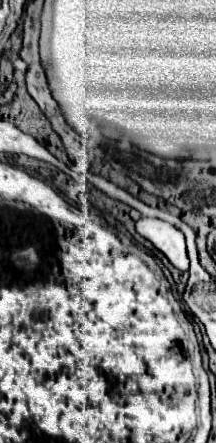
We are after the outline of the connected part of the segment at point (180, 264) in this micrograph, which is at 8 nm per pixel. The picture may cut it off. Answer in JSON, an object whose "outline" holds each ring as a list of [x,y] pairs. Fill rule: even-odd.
{"outline":[[[141,217],[137,221],[137,233],[149,239],[169,261],[173,267],[179,271],[189,269],[189,257],[185,249],[185,235],[177,231],[175,225],[161,221],[161,219],[151,219],[151,217]]]}

